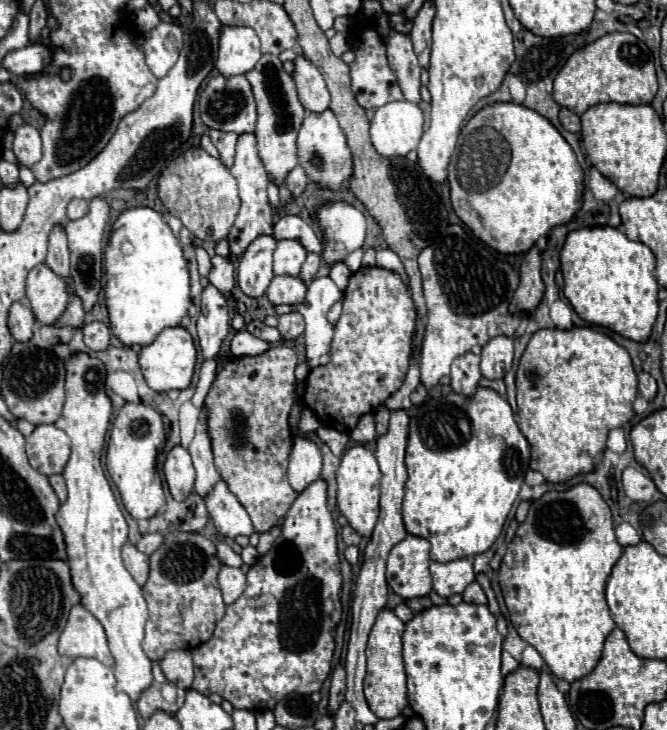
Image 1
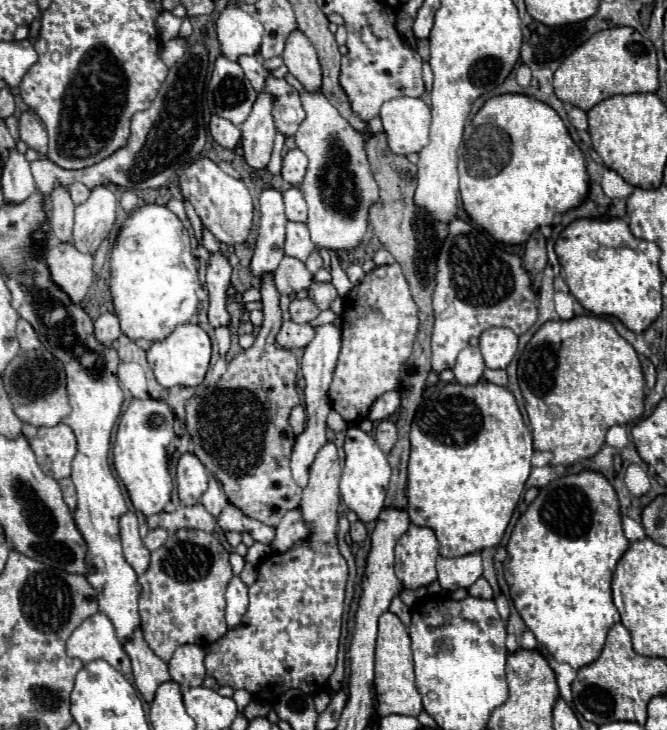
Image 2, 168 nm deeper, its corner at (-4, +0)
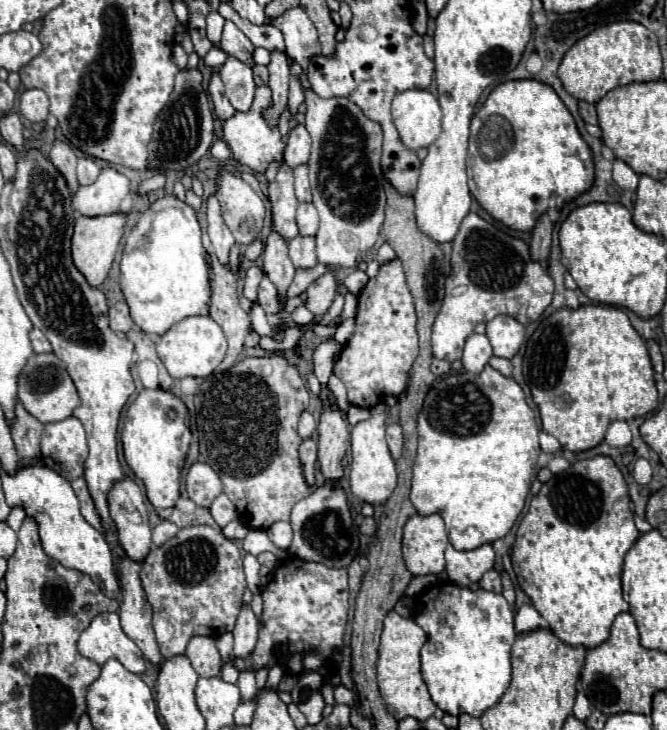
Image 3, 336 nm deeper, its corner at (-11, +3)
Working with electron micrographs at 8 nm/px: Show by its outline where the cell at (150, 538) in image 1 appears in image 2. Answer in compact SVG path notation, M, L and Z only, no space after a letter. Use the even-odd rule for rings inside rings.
M154 528L154 530L150 530L150 532L146 534L144 544L146 544L148 550L156 550L156 548L160 548L160 546L164 544L166 538L168 538L168 532L166 532L164 528Z

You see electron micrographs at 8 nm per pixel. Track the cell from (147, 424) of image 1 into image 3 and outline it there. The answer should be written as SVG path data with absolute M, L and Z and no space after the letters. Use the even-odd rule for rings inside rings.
M143 389L133 405L125 413L121 443L123 455L131 471L143 481L147 499L155 509L173 507L179 499L179 475L183 465L181 453L181 433L185 431L187 407L179 397L163 389Z

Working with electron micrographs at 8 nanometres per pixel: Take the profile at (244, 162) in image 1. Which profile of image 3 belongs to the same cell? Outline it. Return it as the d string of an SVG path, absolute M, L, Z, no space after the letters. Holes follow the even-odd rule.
M271 53L269 69L269 89L271 89L271 107L263 111L263 119L267 125L277 127L281 113L287 109L287 89L289 89L289 65L283 53Z

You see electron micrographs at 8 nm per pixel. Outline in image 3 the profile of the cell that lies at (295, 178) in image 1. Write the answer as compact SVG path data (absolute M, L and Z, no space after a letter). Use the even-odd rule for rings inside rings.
M295 125L289 133L289 141L285 147L285 163L295 169L299 165L307 165L311 155L311 137L303 125Z

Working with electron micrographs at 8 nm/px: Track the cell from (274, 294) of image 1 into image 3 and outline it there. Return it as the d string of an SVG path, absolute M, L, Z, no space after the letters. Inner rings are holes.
M295 237L289 241L289 257L295 269L311 269L317 265L315 257L315 239L313 237Z

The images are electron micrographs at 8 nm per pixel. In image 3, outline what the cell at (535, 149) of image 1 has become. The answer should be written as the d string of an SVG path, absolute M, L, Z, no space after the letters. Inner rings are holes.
M533 79L507 81L491 91L471 121L471 143L475 145L475 153L467 163L471 195L495 221L513 231L531 231L543 213L573 201L595 179L591 149L579 135L573 115L549 85Z

